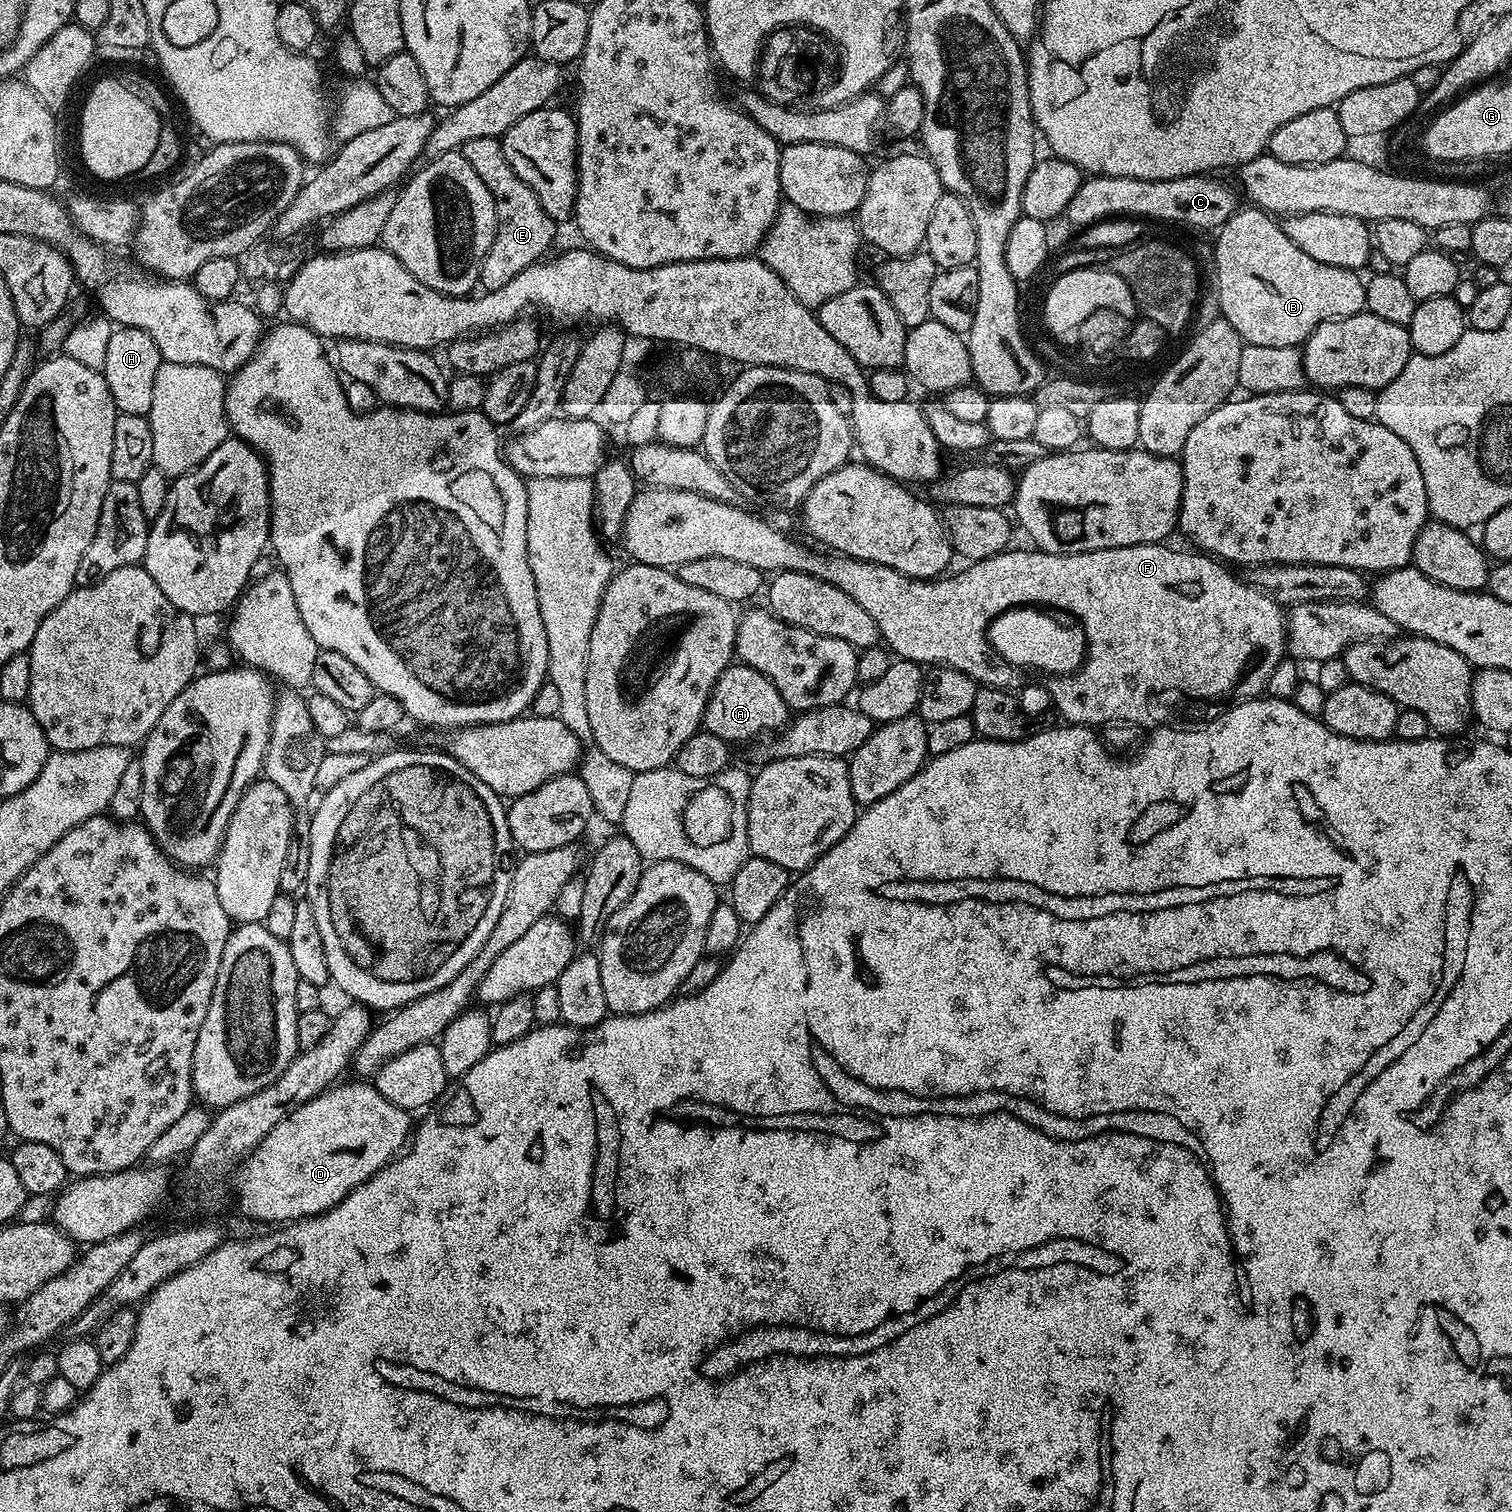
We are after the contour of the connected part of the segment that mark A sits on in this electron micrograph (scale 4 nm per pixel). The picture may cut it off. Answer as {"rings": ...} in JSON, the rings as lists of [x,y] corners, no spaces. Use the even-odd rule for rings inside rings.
{"rings":[[[733,662],[720,675],[714,690],[708,699],[702,721],[703,731],[717,735],[731,746],[744,744],[747,740],[756,740],[759,736],[767,737],[785,727],[790,720],[788,703],[778,692],[778,686],[749,664]]]}

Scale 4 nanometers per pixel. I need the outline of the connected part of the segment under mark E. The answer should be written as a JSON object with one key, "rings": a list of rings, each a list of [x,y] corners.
{"rings":[[[473,138],[466,142],[462,149],[466,162],[474,166],[474,174],[482,178],[486,190],[496,199],[496,233],[494,242],[482,262],[479,287],[484,292],[502,290],[510,278],[518,278],[522,270],[545,259],[548,247],[556,236],[557,221],[542,210],[542,202],[538,202],[538,194],[510,170],[510,162],[506,162],[506,154],[497,138]]]}

